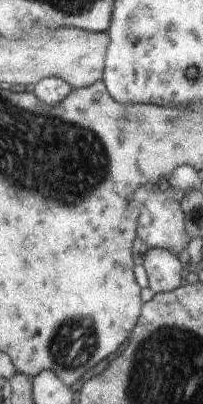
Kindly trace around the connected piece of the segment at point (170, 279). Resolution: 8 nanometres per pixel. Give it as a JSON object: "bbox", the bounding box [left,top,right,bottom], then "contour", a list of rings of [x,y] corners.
{"bbox":[143,247,185,294],"contour":[[[159,247],[149,248],[143,258],[143,267],[147,273],[149,280],[149,289],[156,294],[162,294],[174,290],[183,280],[185,267],[181,258],[173,254],[169,254],[167,249],[159,249]]]}

